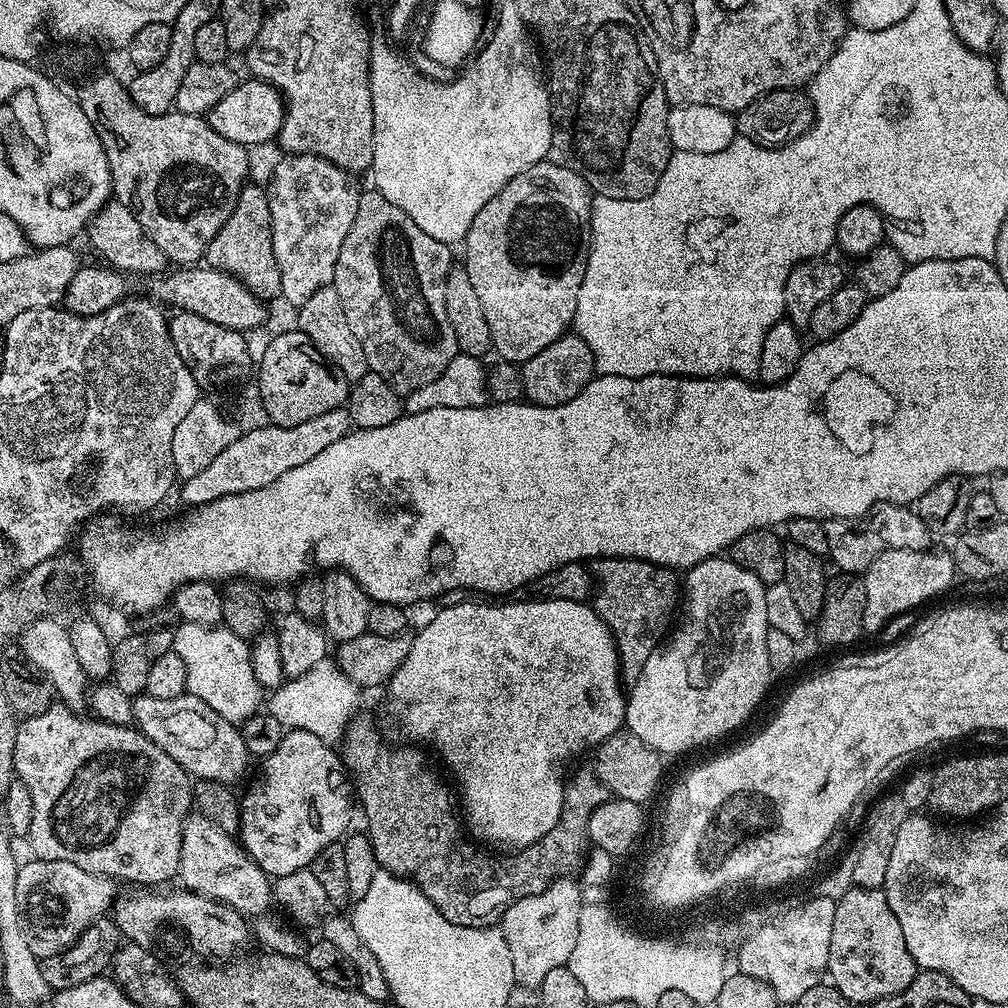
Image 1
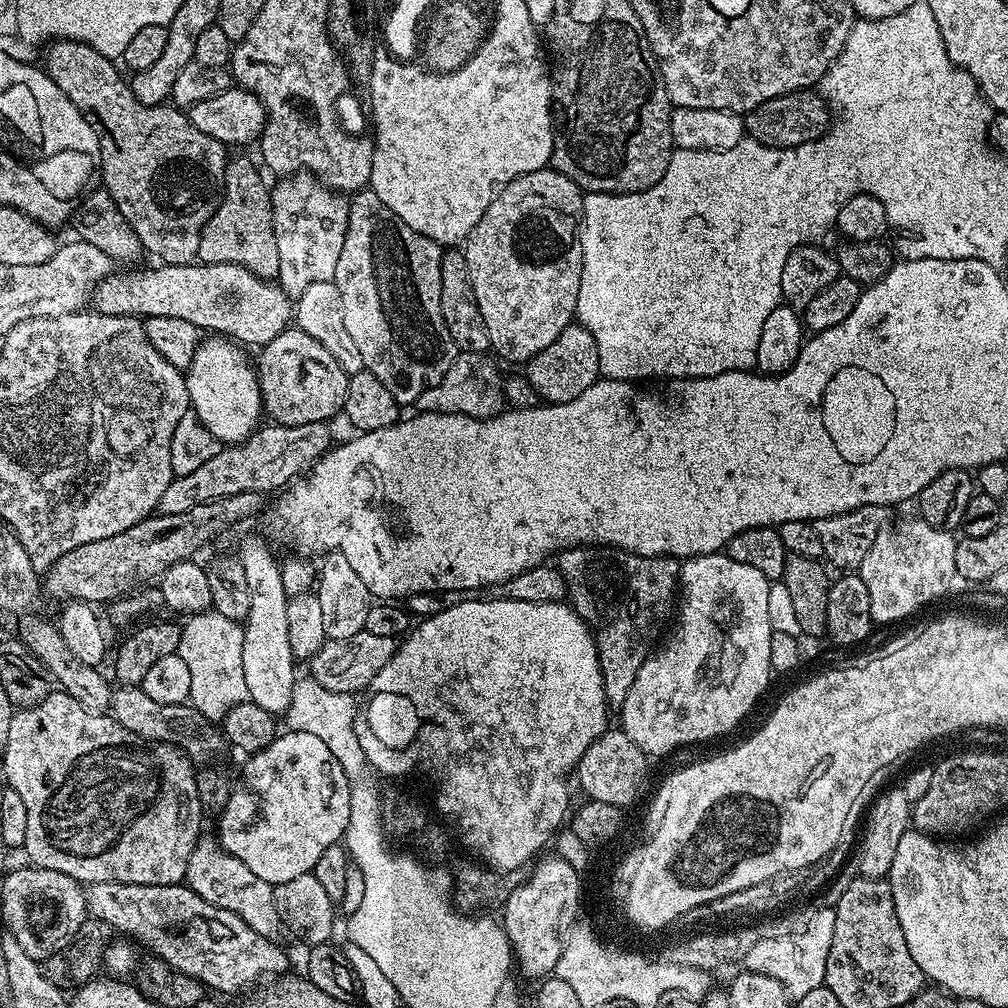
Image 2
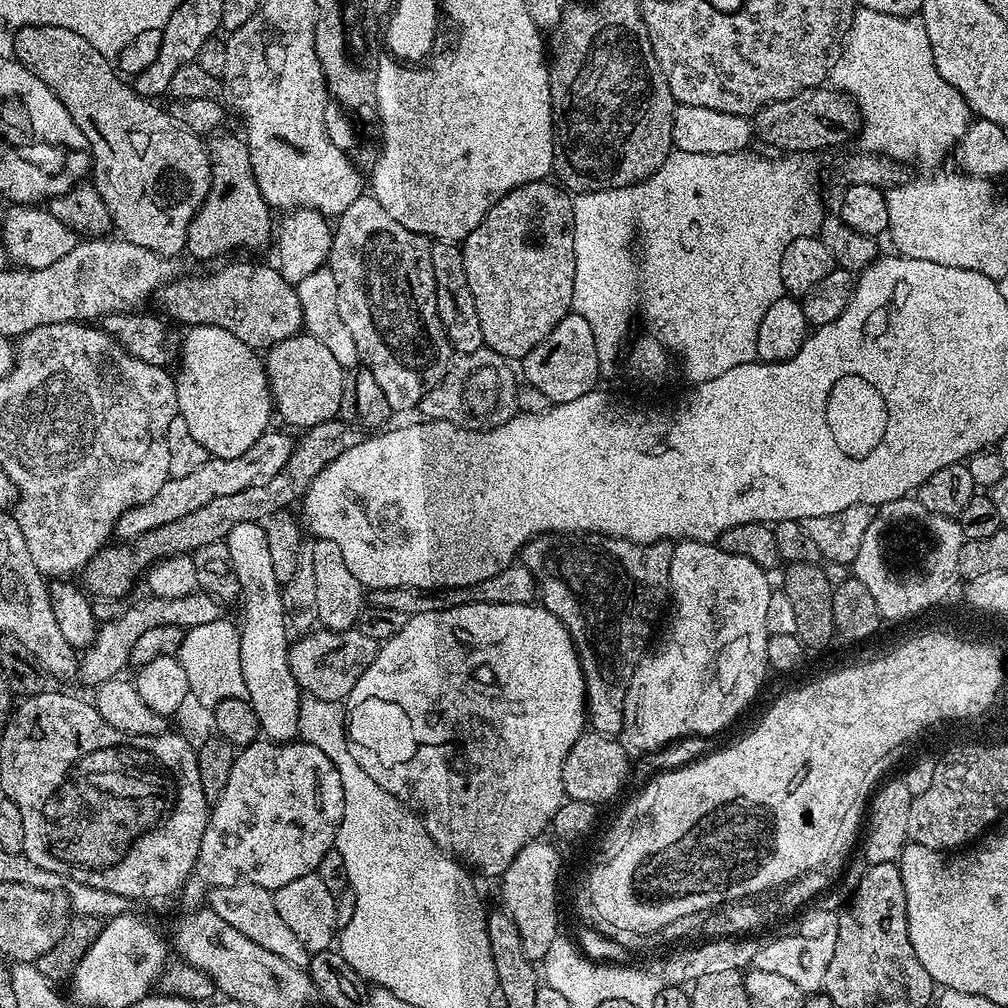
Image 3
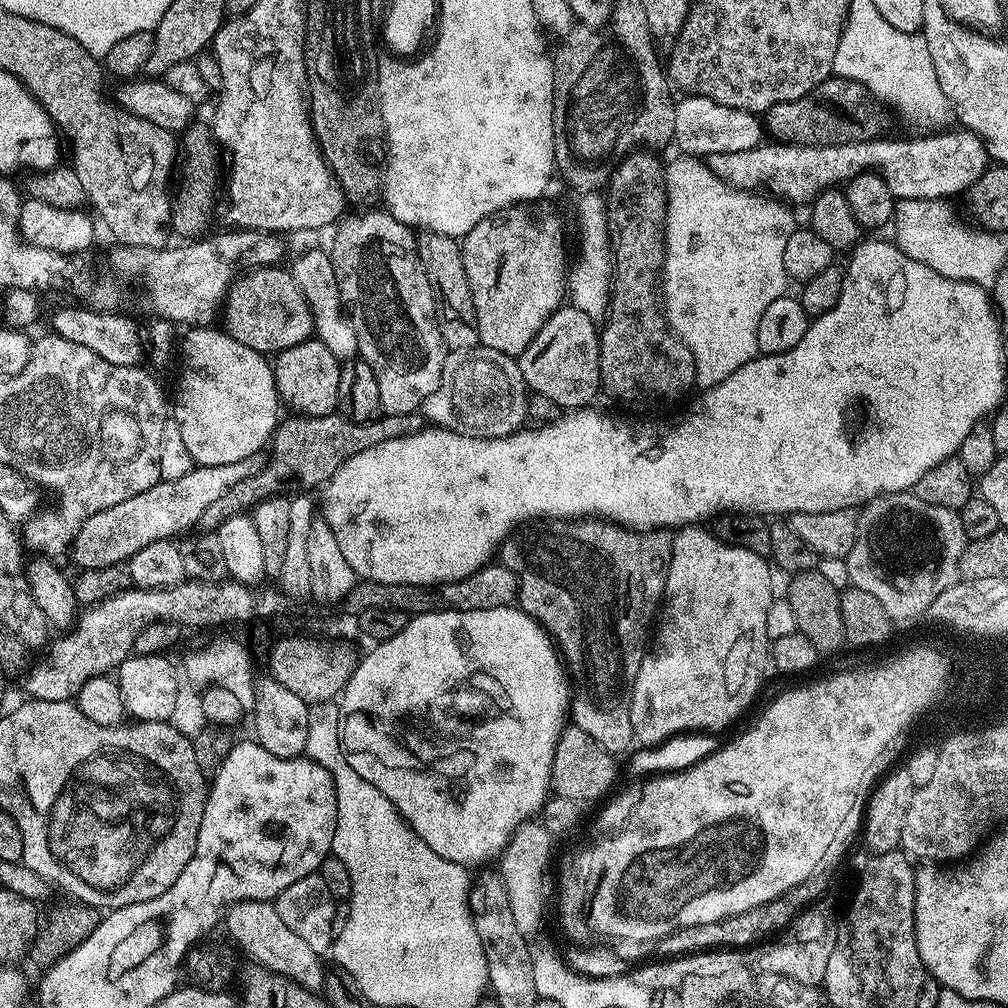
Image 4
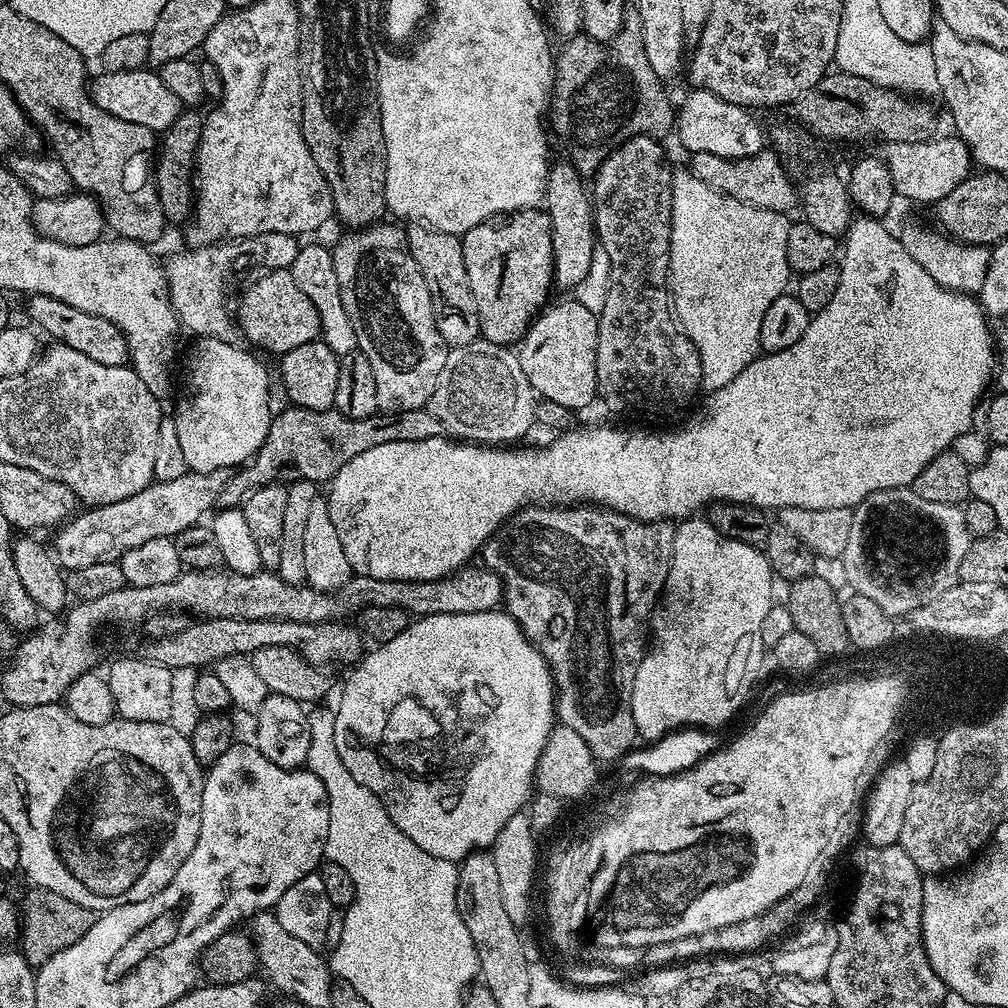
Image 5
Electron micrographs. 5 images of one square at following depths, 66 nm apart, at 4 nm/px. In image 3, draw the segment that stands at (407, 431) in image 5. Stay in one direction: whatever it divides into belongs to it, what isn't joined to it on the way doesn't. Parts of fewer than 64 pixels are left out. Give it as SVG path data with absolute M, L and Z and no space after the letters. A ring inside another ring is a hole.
M337 418L309 428L301 436L304 437L295 441L286 466L282 466L274 478L258 486L246 486L246 490L238 490L238 494L214 498L214 502L206 502L206 506L186 514L186 518L178 518L178 522L166 522L166 526L158 526L158 530L150 530L137 540L116 542L113 548L102 547L82 569L83 587L93 597L105 596L108 600L116 600L126 595L135 586L136 579L139 576L141 579L157 560L164 560L168 556L186 556L197 552L202 546L210 546L210 542L227 541L234 526L242 522L258 524L267 521L275 512L291 509L295 500L296 503L303 501L314 478L318 478L318 474L322 474L322 470L326 470L326 466L338 458L338 454L350 450L350 446L358 446L362 432L357 425Z

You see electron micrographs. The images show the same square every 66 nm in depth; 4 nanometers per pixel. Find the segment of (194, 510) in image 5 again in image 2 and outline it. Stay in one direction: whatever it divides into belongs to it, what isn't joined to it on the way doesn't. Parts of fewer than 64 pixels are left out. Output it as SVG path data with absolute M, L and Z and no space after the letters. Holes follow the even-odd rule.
M268 422L257 427L242 443L221 447L214 458L202 462L194 474L172 479L170 486L166 486L166 494L162 494L160 499L159 514L186 514L186 510L194 510L194 506L226 498L230 494L269 494L283 489L333 447L332 426L328 422L306 422L306 426Z

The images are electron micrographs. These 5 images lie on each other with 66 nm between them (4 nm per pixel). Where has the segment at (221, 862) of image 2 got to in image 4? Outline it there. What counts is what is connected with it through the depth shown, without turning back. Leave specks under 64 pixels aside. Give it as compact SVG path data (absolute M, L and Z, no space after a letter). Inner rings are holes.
M257 900L251 906L232 906L223 913L223 927L228 927L230 935L236 939L236 944L250 956L257 965L271 969L280 976L287 977L301 984L303 988L319 989L324 983L325 965L320 965L322 956L310 950L304 939L282 922L281 916L275 910L272 902Z

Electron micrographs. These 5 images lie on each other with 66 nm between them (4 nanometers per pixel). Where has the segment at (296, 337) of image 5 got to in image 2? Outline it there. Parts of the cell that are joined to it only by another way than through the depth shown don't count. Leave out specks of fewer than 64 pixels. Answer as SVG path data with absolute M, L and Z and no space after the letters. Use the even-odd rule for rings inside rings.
M165 264L141 272L113 273L92 292L90 308L98 316L182 318L190 326L241 346L268 344L294 320L294 304L279 283L263 280L233 264Z

